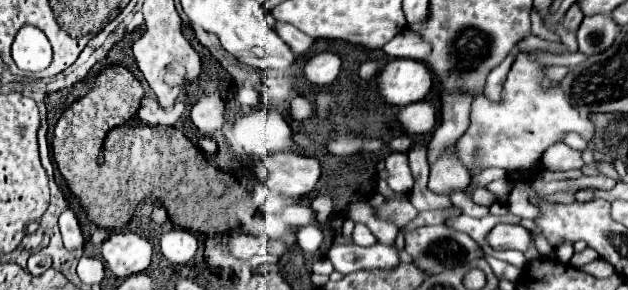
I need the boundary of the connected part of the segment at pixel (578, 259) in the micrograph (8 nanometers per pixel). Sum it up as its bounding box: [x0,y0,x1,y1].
[570,247,599,267]

